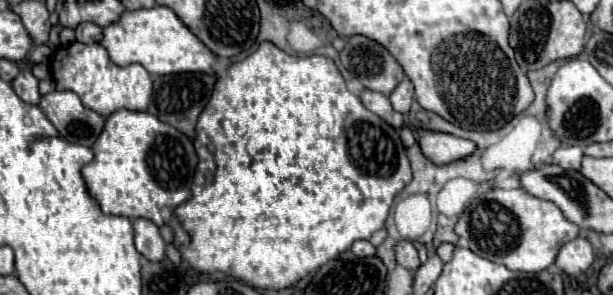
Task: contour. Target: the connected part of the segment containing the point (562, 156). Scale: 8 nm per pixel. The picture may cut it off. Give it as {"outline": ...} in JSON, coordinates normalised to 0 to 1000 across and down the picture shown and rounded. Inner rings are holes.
{"outline":[[[910,498],[907,519],[900,525],[900,553],[914,559],[917,573],[946,580],[949,532],[953,532],[953,519],[949,519],[946,498]]]}

